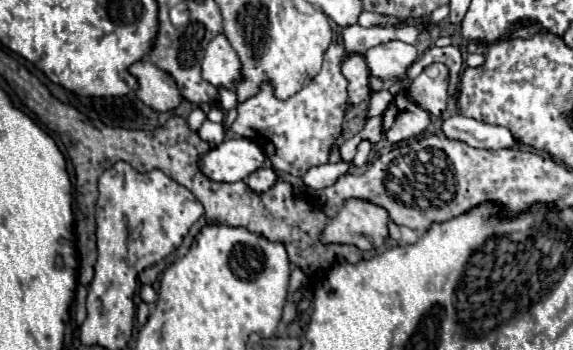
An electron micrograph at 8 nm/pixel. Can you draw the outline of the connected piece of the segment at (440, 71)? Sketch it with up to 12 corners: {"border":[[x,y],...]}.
{"border":[[432,63],[410,85],[414,101],[442,117],[450,71]]}

